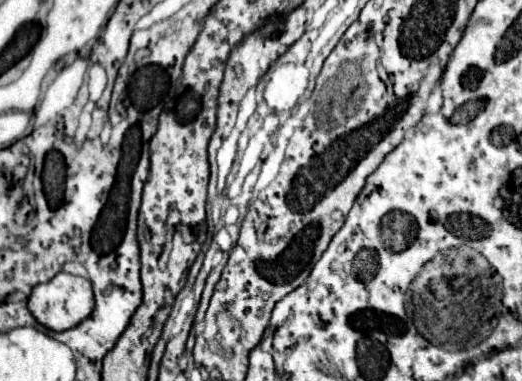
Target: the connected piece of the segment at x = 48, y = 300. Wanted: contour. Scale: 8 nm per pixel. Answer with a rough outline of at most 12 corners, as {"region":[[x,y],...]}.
{"region":[[59,271],[39,283],[29,311],[53,331],[87,315],[91,283]]}

